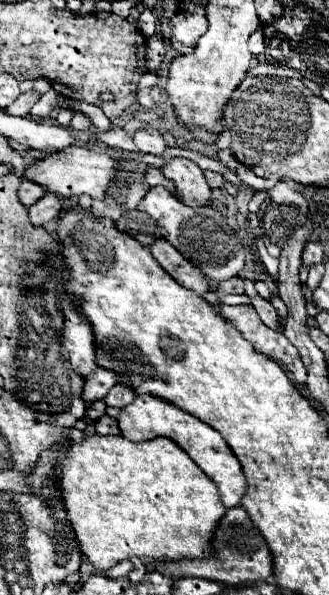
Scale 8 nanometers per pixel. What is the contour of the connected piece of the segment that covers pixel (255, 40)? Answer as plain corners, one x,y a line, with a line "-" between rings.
257,29
249,37
249,49
251,49
253,55
263,55
263,33
261,33
261,29

